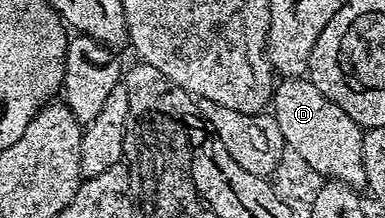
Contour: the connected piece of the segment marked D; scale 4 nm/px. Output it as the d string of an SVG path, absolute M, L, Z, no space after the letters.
M281 80L276 83L271 99L271 113L279 124L279 132L283 132L285 145L303 158L317 174L334 182L344 182L346 186L361 188L365 186L365 169L361 155L362 127L336 106L308 80Z

